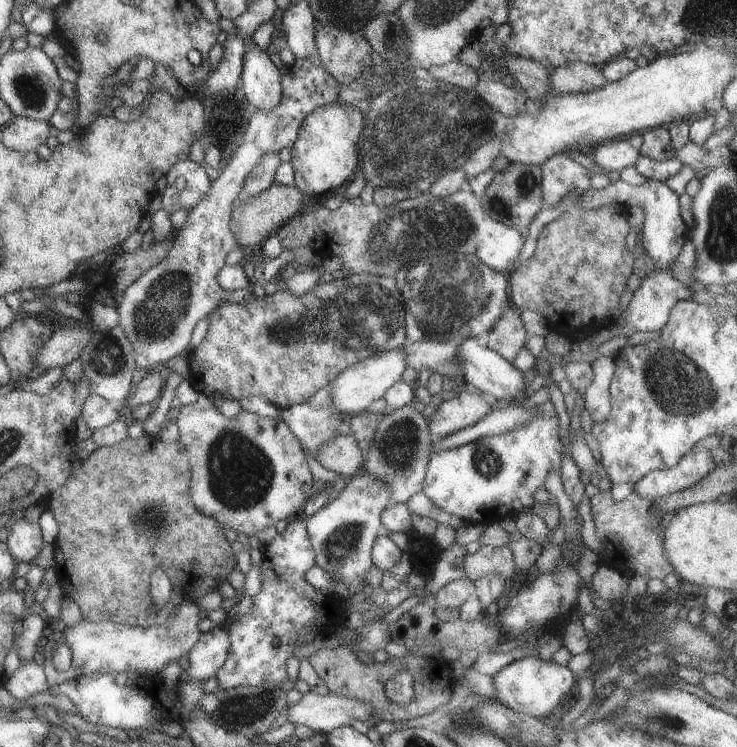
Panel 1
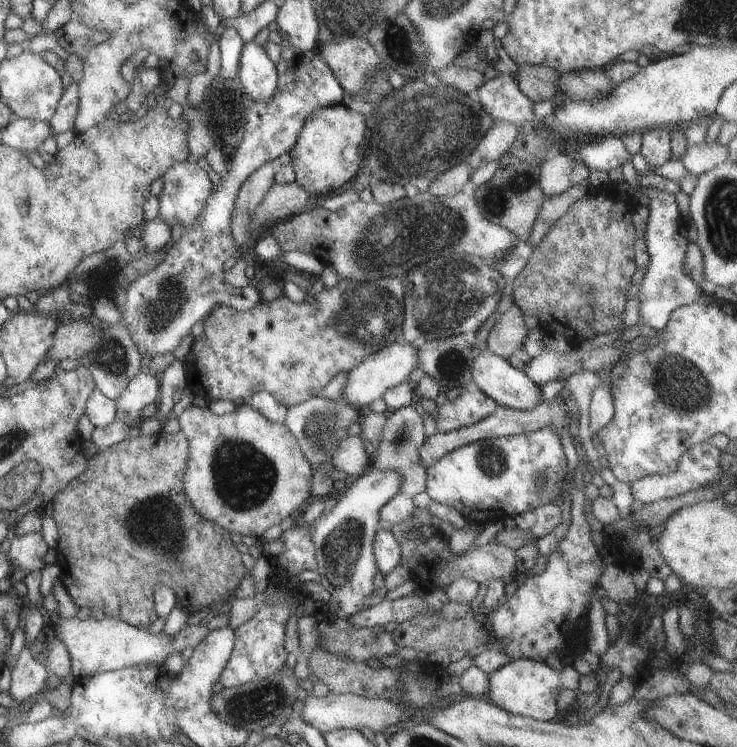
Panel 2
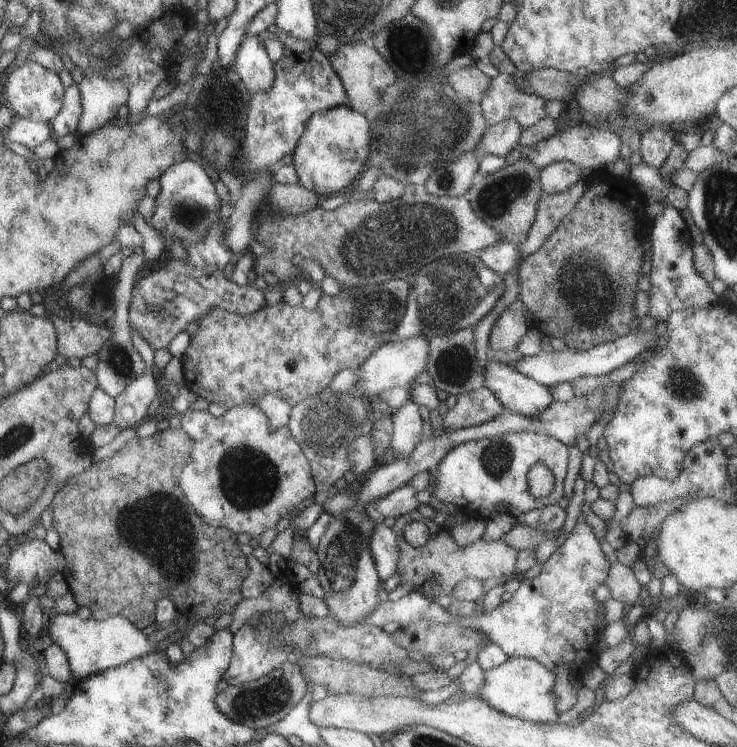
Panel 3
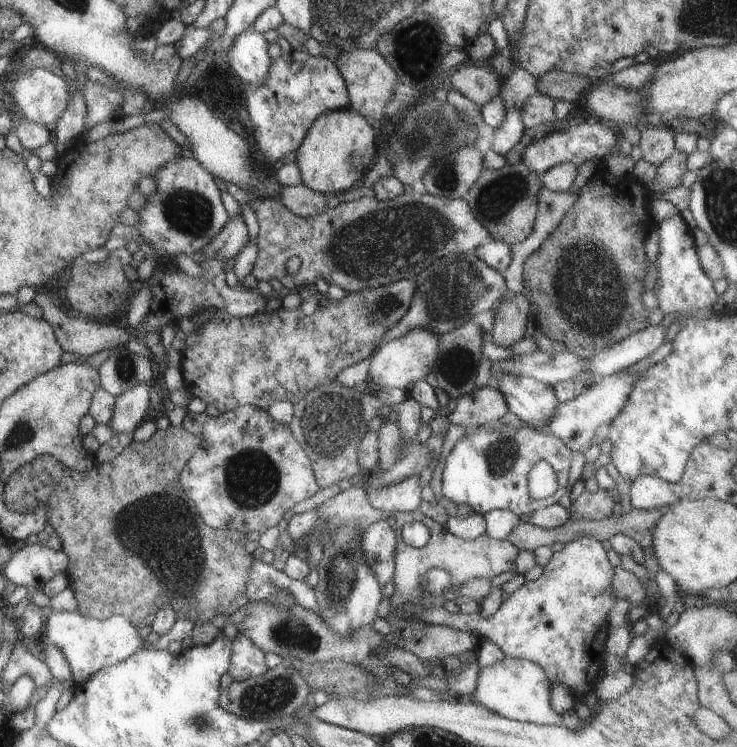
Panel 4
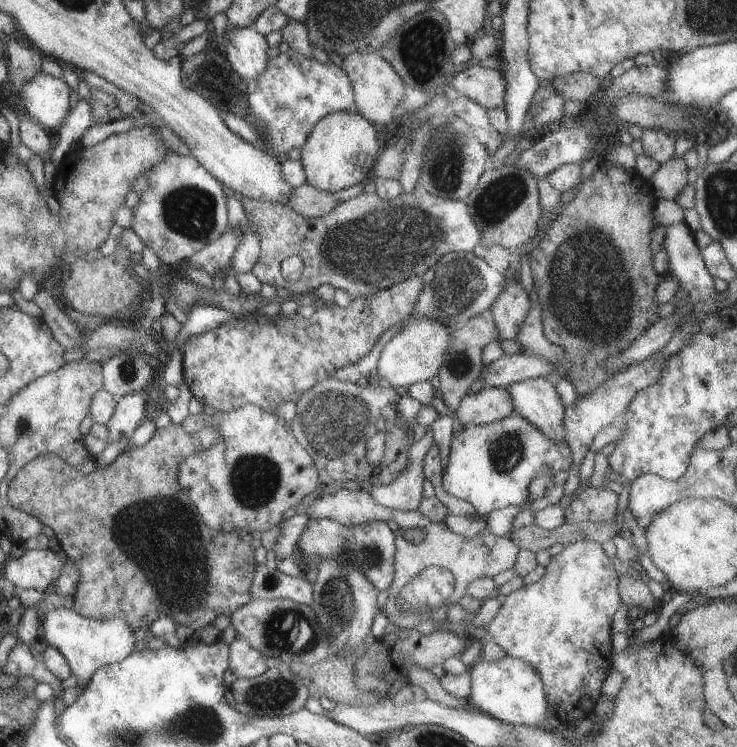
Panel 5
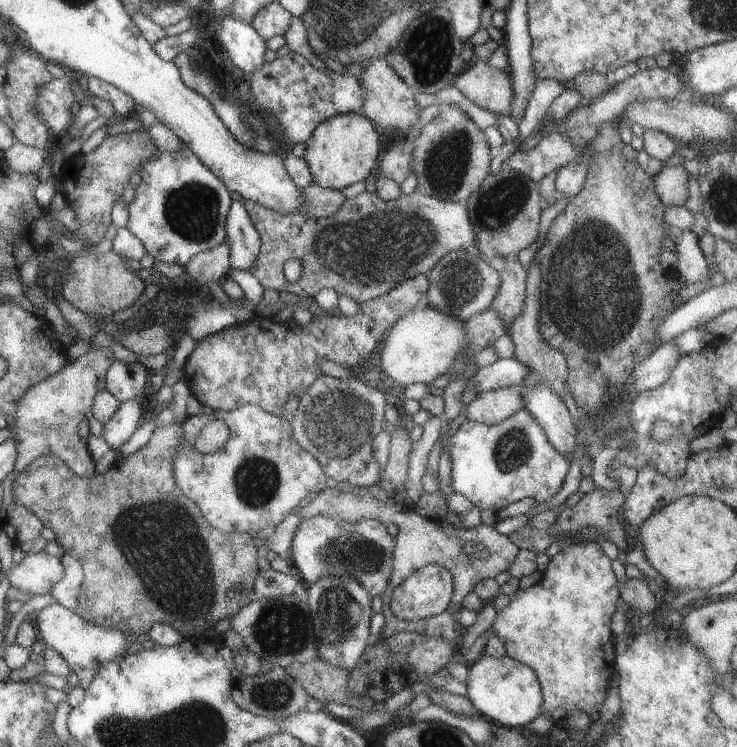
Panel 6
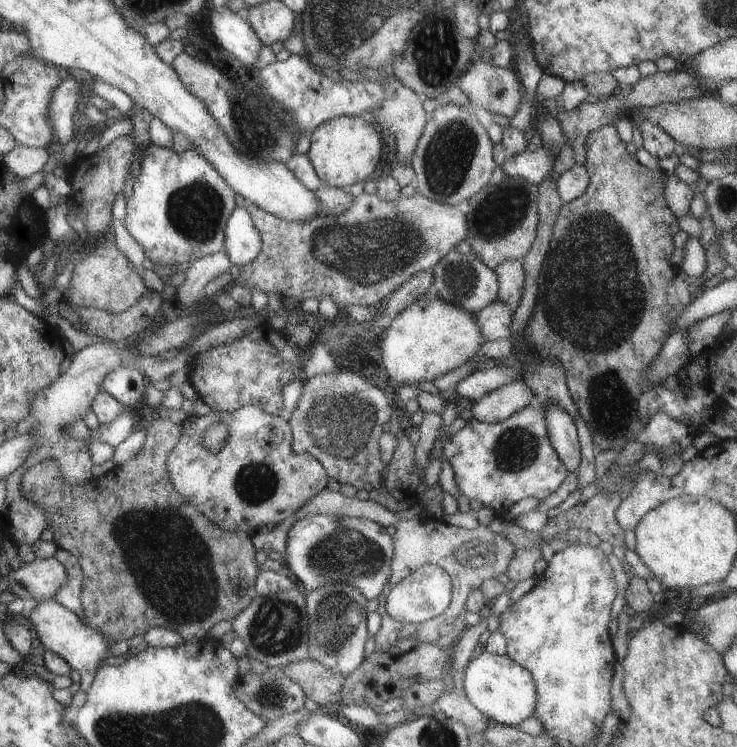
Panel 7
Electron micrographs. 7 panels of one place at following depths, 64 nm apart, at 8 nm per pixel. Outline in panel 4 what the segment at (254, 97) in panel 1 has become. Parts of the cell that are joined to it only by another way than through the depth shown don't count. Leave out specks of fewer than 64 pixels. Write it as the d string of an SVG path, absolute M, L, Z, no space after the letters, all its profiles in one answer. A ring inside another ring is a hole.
M249 27L235 36L227 52L229 66L247 84L247 88L259 86L267 78L271 59L267 55L267 41Z

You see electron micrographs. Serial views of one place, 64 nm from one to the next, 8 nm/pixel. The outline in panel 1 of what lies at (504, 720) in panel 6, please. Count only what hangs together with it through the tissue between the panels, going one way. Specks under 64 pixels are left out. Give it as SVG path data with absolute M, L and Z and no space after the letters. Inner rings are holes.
M521 657L493 674L493 699L505 708L536 719L547 720L565 695L574 694L577 678L566 666L545 662L539 657Z

